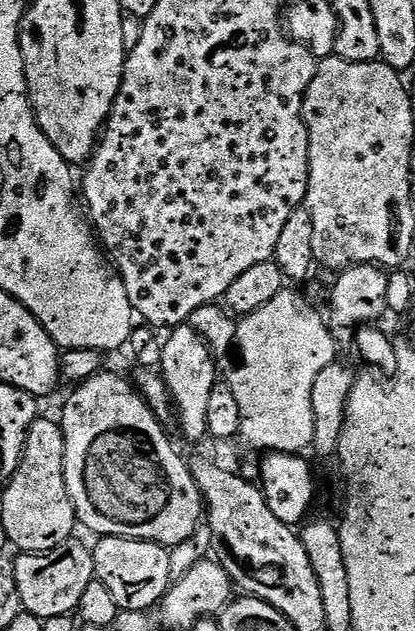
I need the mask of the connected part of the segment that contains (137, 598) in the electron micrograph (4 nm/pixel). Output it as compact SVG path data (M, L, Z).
M98 537L96 543L98 546L93 546L92 552L94 554L94 575L95 578L100 582L104 583L104 587L108 587L108 591L111 592L112 596L116 599L119 610L128 613L145 613L153 610L166 596L166 593L170 590L172 584L172 578L170 576L170 554L171 550L164 545L157 545L154 541L137 541L131 537Z

